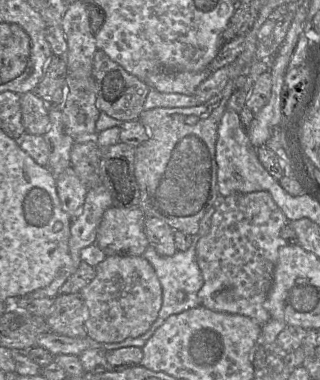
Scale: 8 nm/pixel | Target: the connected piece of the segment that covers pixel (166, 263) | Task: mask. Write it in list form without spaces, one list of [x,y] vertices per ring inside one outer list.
[[[213,205],[203,216],[202,220],[200,221],[198,233],[193,236],[193,242],[188,250],[177,251],[173,256],[161,256],[156,252],[153,245],[148,245],[142,257],[144,257],[153,266],[162,287],[162,305],[158,317],[150,329],[143,335],[137,338],[128,338],[117,343],[101,344],[100,347],[103,347],[107,352],[130,346],[143,348],[149,338],[169,316],[182,313],[186,310],[196,308],[201,305],[198,298],[198,292],[203,286],[204,279],[197,263],[196,247],[200,238],[208,234],[215,211],[216,205]]]

